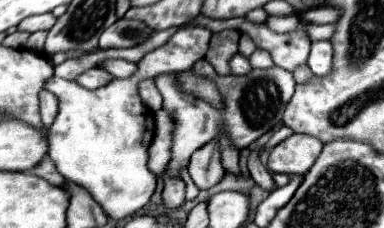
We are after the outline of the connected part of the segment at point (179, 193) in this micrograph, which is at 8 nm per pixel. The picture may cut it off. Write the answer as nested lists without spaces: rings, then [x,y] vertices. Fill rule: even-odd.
[[[164,172],[162,174],[164,178],[164,192],[162,192],[162,198],[164,198],[164,204],[168,208],[178,208],[186,198],[184,198],[184,182],[174,176],[174,180],[170,180],[170,176]]]

